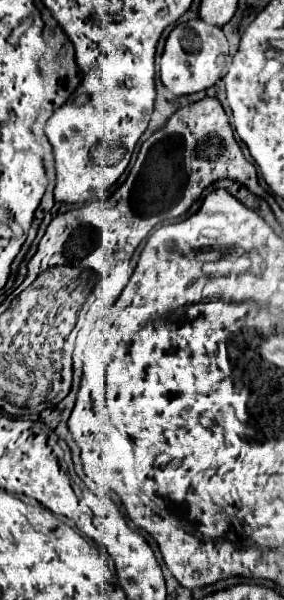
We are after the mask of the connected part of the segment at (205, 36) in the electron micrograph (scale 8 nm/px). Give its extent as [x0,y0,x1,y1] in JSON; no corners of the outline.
[159,17,229,95]

